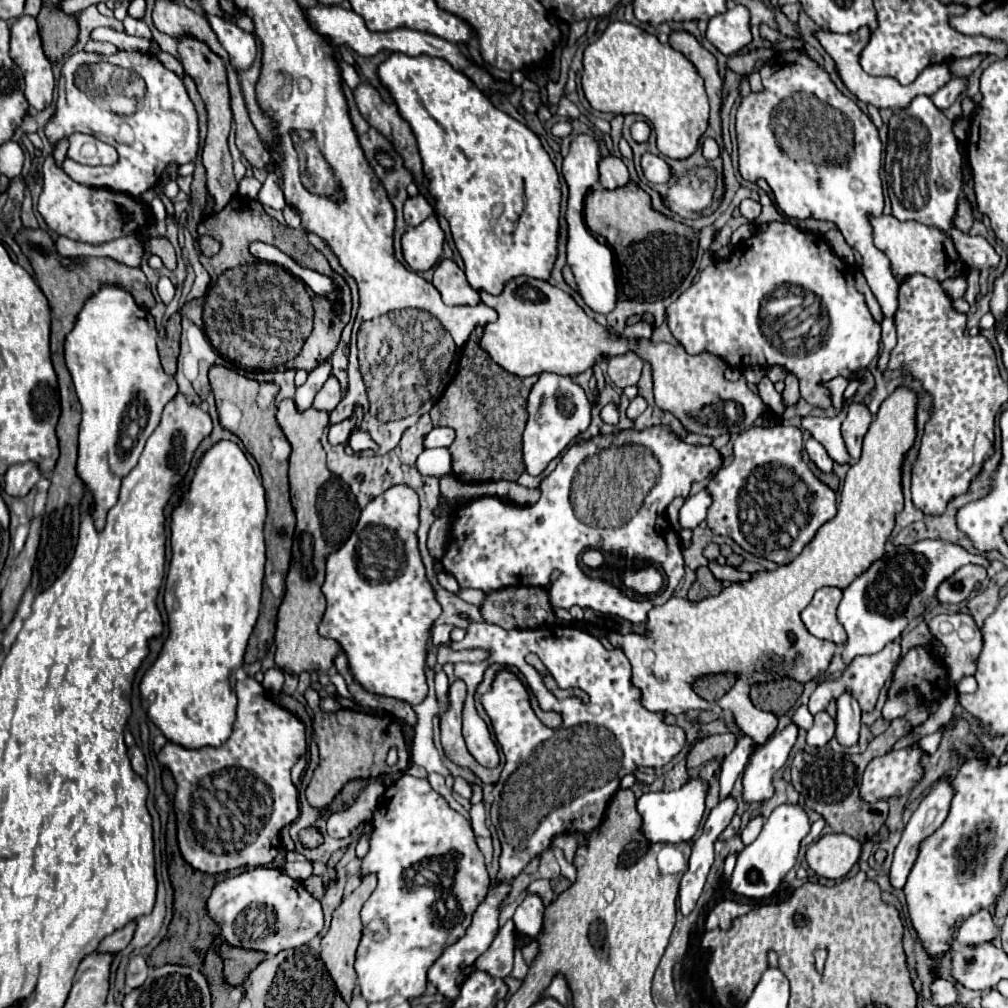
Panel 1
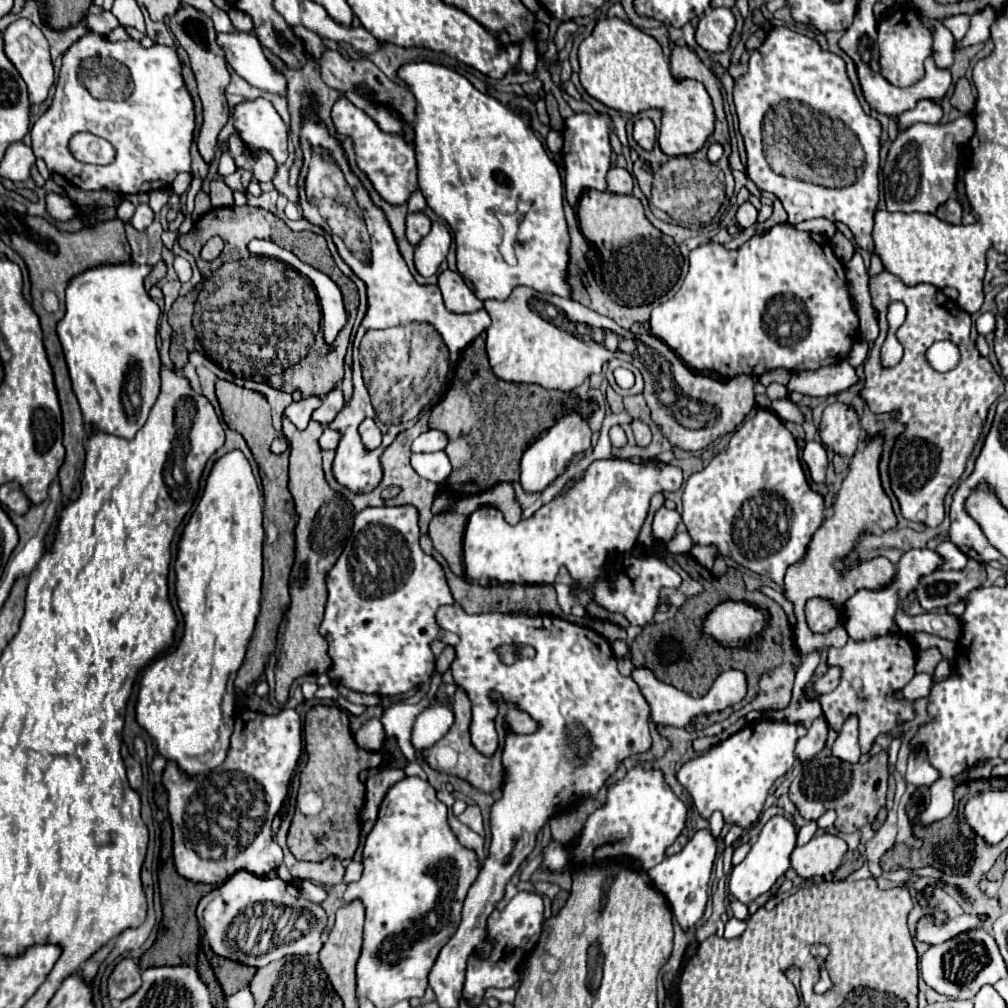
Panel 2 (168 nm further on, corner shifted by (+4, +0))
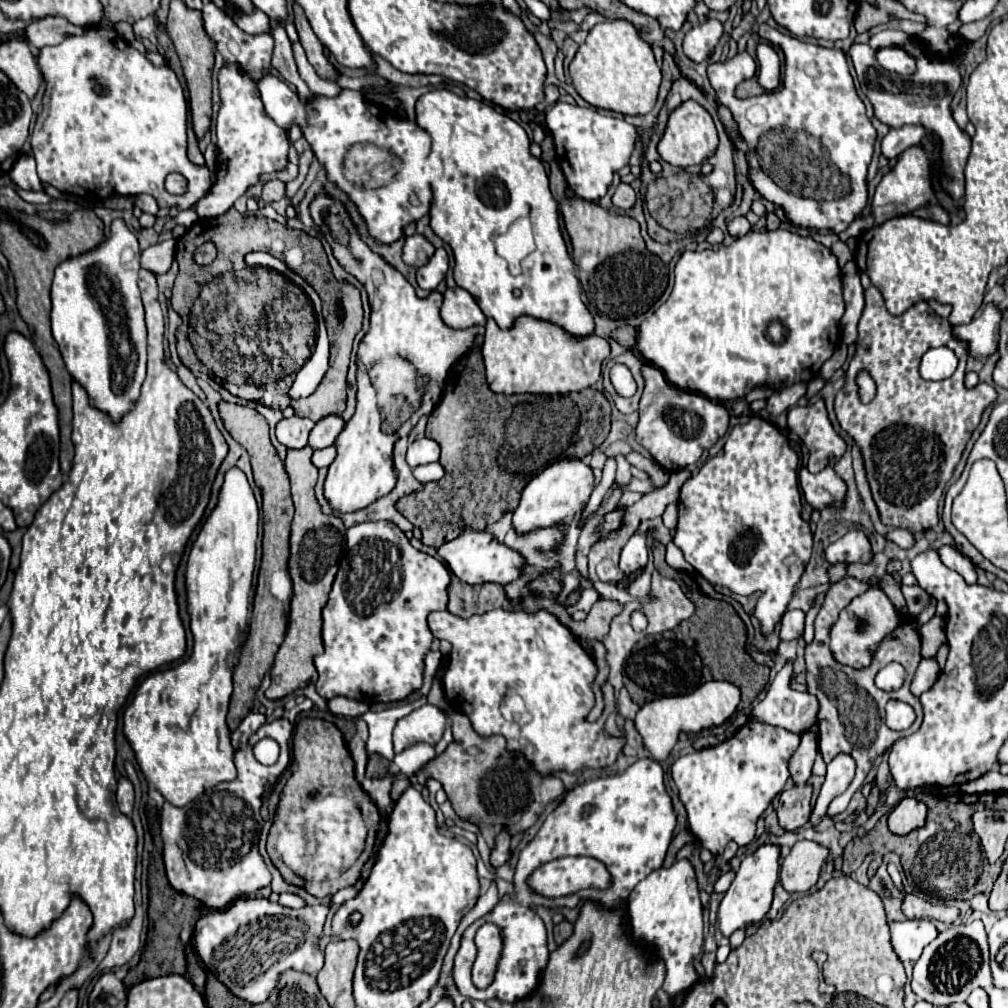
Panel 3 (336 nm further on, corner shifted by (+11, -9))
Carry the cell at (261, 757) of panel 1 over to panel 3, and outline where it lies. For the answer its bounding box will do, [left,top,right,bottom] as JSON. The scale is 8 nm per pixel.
[162,718,294,908]

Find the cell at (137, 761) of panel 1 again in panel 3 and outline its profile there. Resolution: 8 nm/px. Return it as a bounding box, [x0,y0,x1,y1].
[116,776,134,816]

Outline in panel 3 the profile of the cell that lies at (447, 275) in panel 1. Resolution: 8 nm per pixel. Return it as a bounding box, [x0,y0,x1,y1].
[440,288,486,328]

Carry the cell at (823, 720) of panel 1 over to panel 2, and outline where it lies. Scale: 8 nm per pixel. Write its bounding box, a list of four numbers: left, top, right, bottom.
[795,717,827,761]

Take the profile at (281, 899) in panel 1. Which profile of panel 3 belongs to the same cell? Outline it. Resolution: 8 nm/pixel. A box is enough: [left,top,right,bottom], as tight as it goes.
[194,898,328,1004]

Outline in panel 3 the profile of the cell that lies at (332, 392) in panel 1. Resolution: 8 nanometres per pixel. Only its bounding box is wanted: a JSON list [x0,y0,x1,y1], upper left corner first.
[308,414,344,450]

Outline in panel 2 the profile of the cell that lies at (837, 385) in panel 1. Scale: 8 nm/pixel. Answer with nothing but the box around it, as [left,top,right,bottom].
[787,359,857,397]

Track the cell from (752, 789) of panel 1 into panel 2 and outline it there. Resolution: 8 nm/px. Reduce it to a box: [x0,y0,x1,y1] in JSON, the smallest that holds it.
[677,719,807,827]

